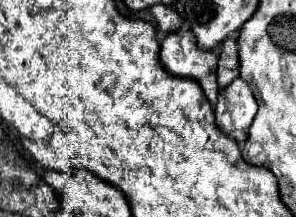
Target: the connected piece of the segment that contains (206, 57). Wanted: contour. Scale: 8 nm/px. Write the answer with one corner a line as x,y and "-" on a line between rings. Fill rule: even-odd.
175,31
167,35
161,43
161,63
171,75
191,77
199,81
205,97
215,105
219,85
217,85
217,53
201,51
197,47
193,31

